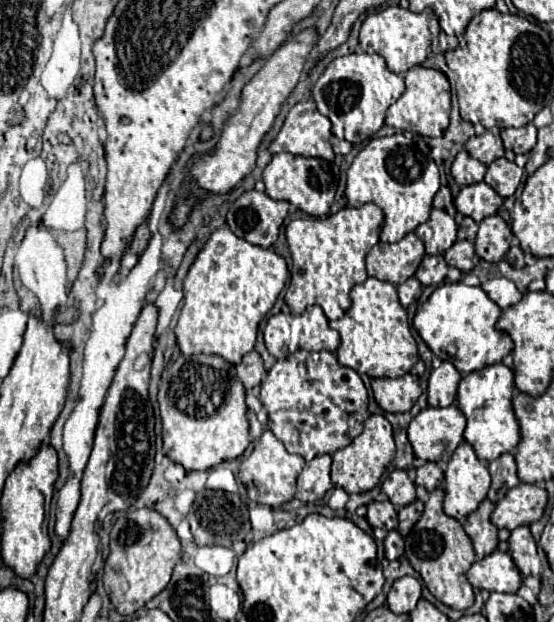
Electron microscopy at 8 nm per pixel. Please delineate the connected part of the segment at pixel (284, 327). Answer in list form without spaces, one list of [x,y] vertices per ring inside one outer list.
[[[308,306],[302,315],[280,312],[276,316],[270,316],[264,330],[264,340],[272,356],[286,358],[298,349],[310,350],[310,352],[320,352],[320,350],[336,352],[340,344],[340,334],[328,326],[328,318],[324,316],[320,306]]]

